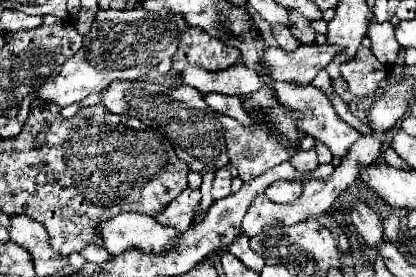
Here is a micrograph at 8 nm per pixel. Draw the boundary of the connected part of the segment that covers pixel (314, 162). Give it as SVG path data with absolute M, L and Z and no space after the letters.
M300 150L296 152L292 158L290 158L290 164L300 170L300 172L310 172L318 166L318 156L316 156L316 150Z

